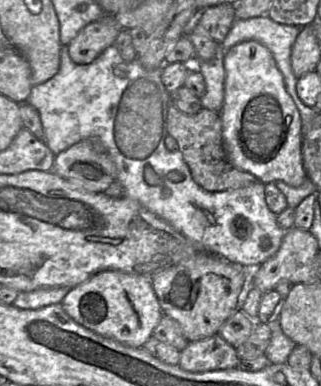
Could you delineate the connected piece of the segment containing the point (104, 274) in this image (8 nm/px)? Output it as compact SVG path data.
M104 270L72 288L62 301L65 312L78 324L129 347L142 348L161 321L163 311L149 275Z

